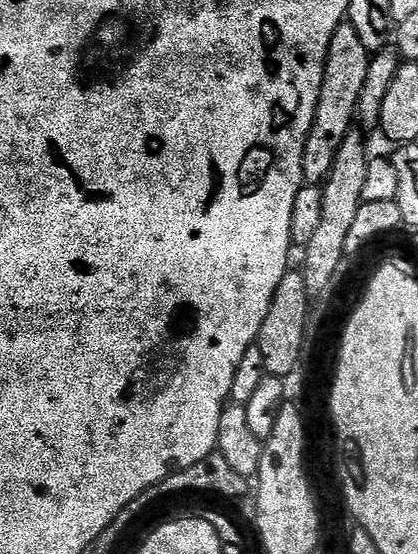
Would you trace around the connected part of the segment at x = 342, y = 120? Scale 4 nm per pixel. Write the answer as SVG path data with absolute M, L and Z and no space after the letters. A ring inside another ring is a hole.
M350 22L340 24L333 34L327 51L327 65L323 75L321 94L313 118L313 126L305 142L303 155L303 179L306 183L322 185L329 170L333 170L333 158L345 142L345 134L352 131L357 120L357 109L361 98L361 86L365 86L365 74L371 65L371 56L361 42L360 35Z

